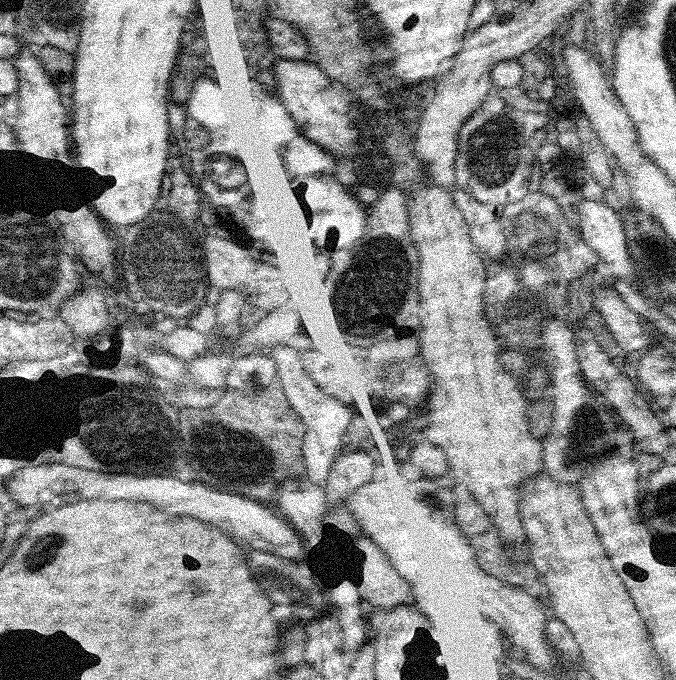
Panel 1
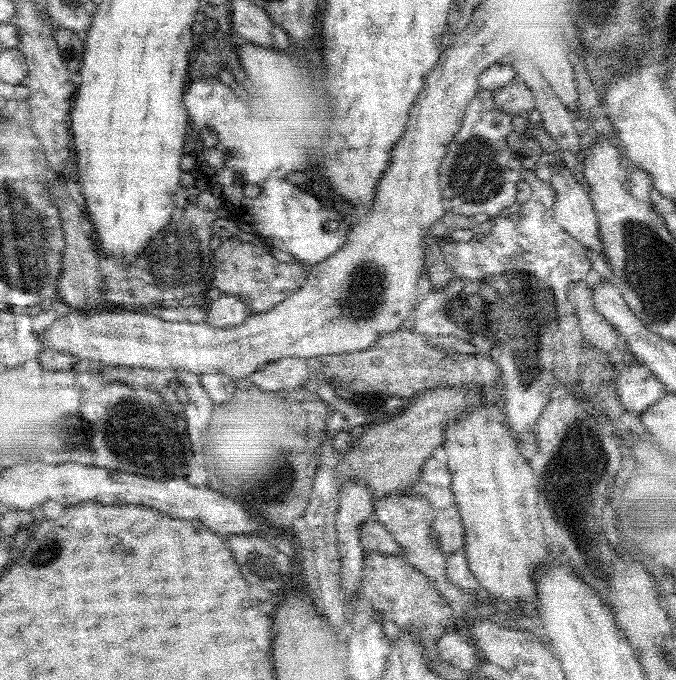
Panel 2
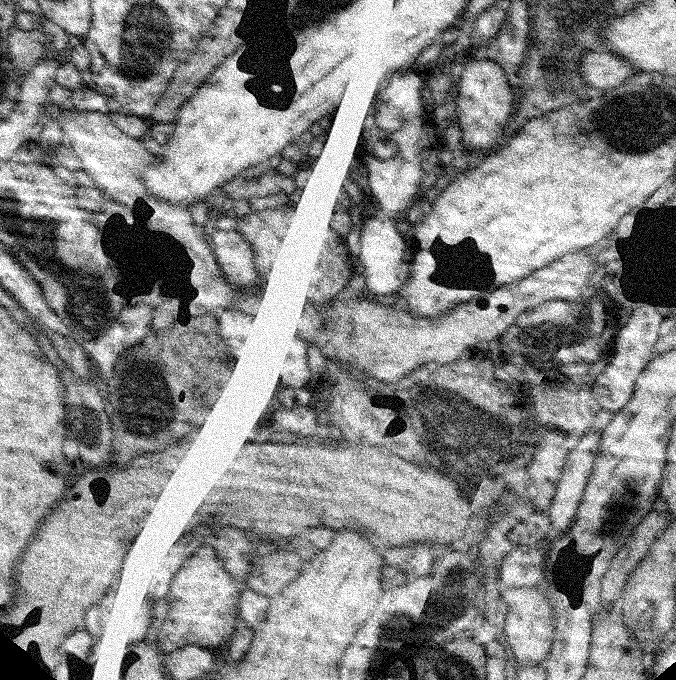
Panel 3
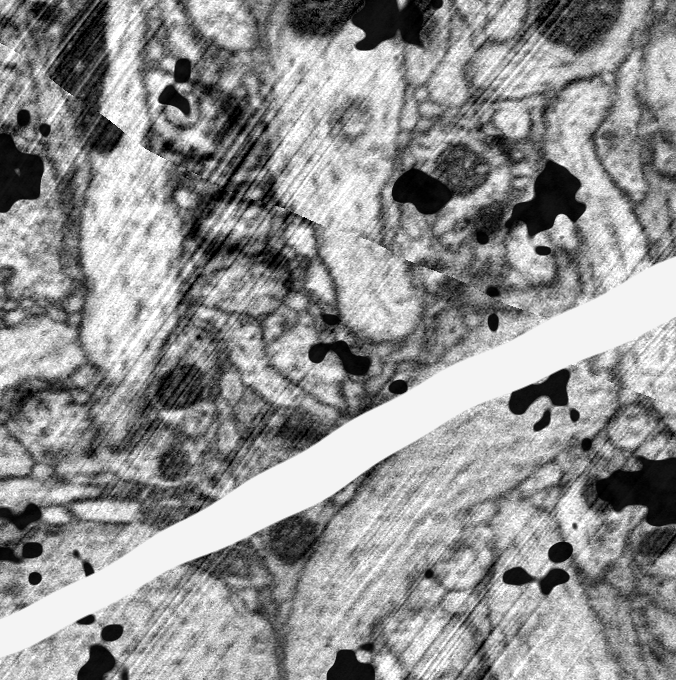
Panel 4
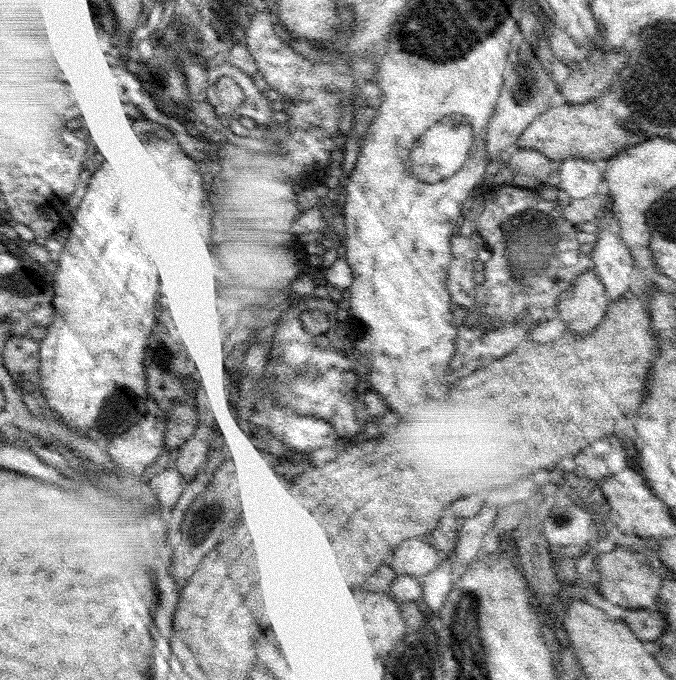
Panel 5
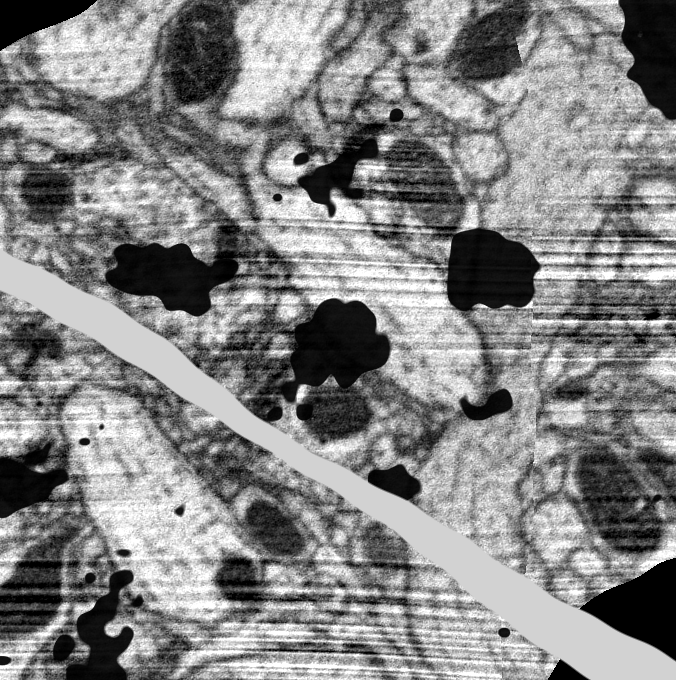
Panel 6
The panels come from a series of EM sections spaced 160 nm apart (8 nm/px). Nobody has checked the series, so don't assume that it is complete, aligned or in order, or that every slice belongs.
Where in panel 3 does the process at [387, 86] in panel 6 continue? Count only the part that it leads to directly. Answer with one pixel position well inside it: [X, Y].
[632, 351]

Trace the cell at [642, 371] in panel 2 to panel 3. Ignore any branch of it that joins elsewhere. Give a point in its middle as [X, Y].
[522, 567]

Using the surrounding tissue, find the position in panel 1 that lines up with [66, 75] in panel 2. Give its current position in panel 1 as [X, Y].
[49, 81]

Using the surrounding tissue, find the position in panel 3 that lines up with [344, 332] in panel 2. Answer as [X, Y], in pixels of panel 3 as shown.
[349, 356]

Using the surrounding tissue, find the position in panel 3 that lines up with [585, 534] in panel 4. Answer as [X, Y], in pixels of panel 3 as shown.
[386, 643]

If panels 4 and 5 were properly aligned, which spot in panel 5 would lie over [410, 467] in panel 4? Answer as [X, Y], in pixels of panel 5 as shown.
[393, 436]

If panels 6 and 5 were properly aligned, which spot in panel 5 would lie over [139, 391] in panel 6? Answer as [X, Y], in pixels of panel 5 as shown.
[207, 215]

